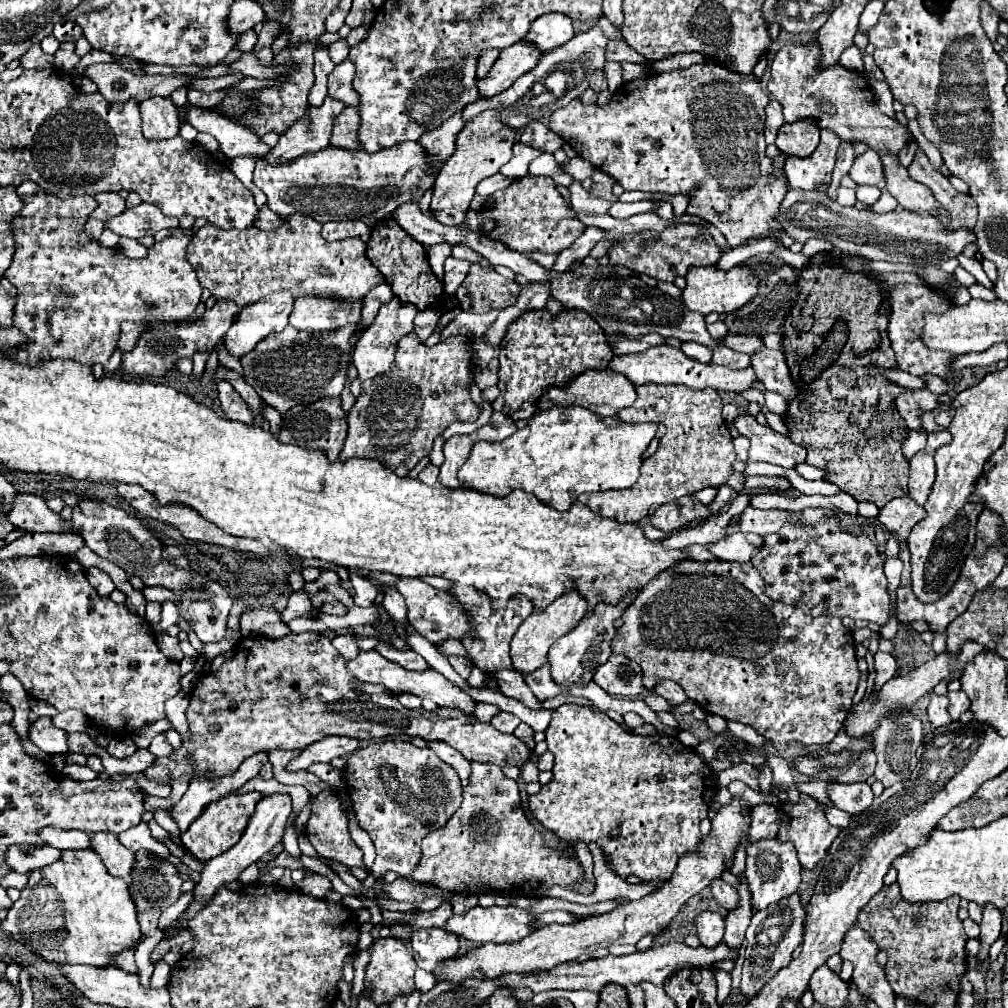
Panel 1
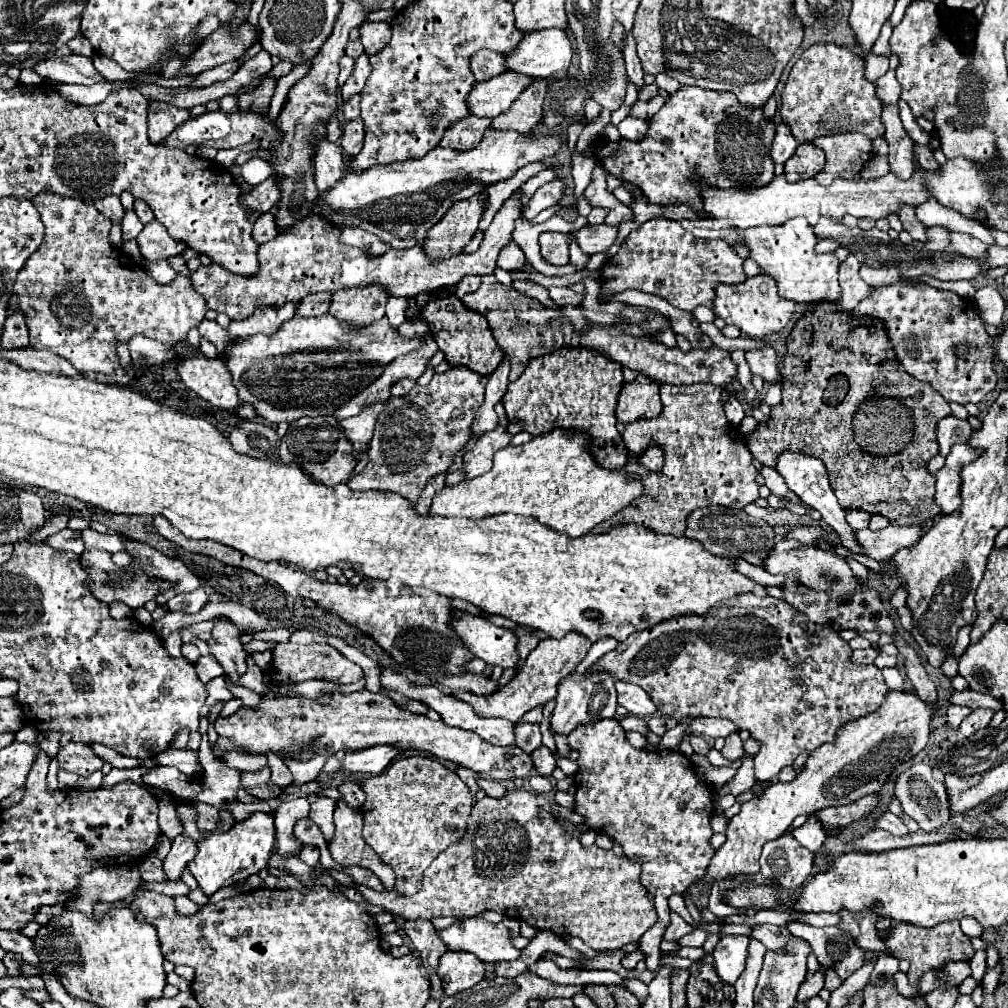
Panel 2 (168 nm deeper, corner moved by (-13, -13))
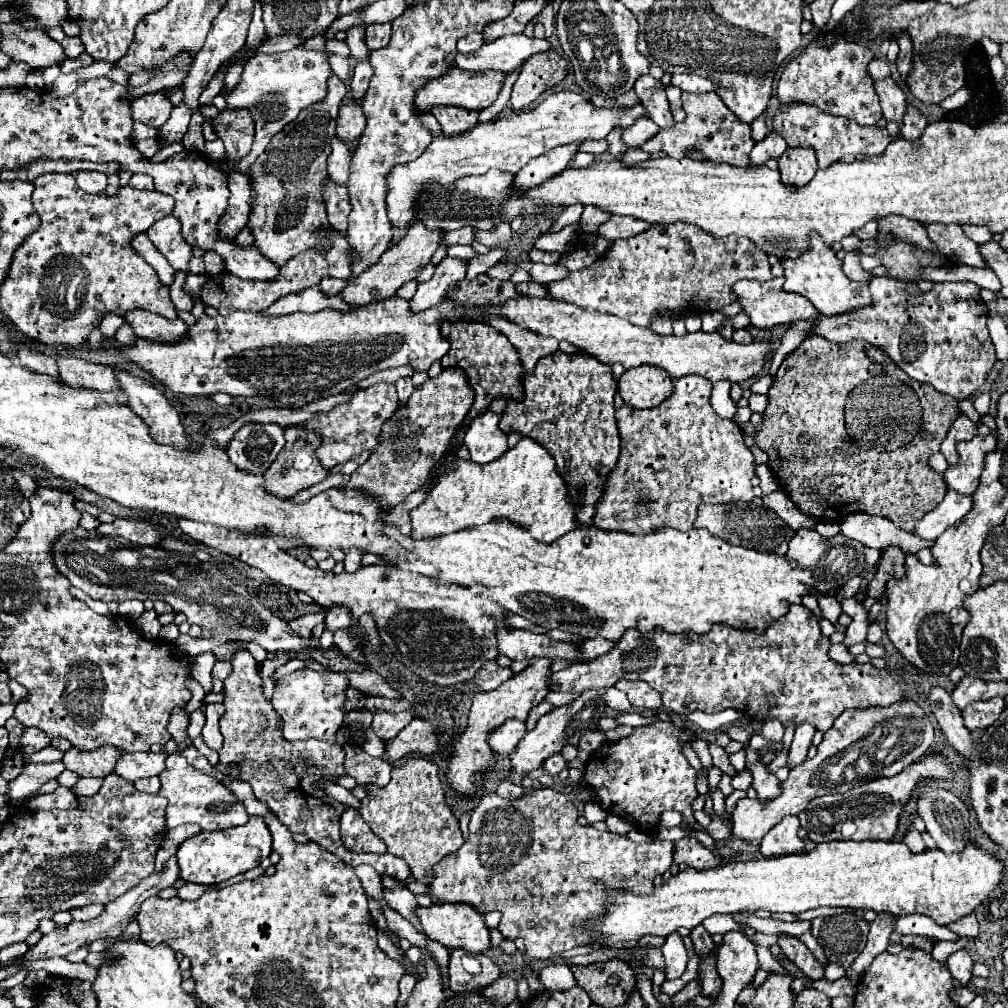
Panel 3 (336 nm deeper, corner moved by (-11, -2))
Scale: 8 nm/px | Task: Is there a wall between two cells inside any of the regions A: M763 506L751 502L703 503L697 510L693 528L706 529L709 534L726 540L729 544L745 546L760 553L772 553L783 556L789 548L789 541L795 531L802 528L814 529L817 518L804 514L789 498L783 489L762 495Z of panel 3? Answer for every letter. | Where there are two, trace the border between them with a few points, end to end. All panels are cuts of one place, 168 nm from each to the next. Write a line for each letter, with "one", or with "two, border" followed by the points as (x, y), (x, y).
A: two, border (763, 506), (769, 507), (794, 531)

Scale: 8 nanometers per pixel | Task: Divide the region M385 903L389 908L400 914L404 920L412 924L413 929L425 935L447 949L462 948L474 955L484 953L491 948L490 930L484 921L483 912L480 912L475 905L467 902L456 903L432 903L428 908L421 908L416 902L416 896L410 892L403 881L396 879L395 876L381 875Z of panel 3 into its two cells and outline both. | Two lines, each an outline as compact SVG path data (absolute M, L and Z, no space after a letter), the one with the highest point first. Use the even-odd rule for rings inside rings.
M381 875L381 880L385 903L388 903L389 908L394 909L404 920L408 920L413 929L423 934L424 929L416 914L419 906L414 893L410 892L403 881L396 879L395 876Z
M467 902L456 903L432 903L428 908L419 907L416 912L419 916L423 935L433 940L447 949L462 948L474 955L484 953L491 948L490 930L484 921L483 912L480 912L475 905L467 904Z

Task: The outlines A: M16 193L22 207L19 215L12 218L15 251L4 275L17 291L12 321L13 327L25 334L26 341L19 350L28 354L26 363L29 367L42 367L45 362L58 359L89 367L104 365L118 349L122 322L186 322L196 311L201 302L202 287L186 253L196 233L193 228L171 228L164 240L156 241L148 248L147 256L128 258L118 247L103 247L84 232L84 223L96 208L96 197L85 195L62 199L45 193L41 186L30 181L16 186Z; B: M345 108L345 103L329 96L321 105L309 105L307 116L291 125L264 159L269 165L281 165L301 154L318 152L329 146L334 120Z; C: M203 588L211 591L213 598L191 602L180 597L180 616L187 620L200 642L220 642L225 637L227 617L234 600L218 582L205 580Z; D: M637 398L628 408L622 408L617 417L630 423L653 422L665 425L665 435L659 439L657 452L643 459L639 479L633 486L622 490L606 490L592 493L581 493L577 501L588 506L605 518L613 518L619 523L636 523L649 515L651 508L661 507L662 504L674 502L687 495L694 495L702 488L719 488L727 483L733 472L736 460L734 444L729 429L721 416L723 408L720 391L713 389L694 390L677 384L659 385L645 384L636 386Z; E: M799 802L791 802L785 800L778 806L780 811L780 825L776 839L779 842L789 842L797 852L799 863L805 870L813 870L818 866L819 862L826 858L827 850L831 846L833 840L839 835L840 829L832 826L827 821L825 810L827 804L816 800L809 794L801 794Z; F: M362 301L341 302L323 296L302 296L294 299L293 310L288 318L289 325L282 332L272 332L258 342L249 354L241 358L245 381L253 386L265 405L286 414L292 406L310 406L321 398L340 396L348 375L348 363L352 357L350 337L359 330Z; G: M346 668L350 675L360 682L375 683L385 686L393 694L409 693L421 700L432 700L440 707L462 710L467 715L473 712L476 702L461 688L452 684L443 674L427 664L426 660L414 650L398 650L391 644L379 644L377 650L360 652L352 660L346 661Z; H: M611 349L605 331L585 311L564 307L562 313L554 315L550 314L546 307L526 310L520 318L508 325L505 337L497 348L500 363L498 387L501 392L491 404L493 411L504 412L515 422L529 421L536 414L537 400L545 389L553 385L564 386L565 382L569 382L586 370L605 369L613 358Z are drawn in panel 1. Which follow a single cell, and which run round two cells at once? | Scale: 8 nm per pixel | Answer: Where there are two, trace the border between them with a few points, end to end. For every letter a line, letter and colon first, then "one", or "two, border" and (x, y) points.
A: one
B: one
C: one
D: one
E: one
F: two, border (358, 324), (347, 323), (334, 330), (321, 332), (297, 329), (289, 325)
G: two, border (376, 651), (406, 669), (416, 671), (427, 667), (430, 668)
H: one

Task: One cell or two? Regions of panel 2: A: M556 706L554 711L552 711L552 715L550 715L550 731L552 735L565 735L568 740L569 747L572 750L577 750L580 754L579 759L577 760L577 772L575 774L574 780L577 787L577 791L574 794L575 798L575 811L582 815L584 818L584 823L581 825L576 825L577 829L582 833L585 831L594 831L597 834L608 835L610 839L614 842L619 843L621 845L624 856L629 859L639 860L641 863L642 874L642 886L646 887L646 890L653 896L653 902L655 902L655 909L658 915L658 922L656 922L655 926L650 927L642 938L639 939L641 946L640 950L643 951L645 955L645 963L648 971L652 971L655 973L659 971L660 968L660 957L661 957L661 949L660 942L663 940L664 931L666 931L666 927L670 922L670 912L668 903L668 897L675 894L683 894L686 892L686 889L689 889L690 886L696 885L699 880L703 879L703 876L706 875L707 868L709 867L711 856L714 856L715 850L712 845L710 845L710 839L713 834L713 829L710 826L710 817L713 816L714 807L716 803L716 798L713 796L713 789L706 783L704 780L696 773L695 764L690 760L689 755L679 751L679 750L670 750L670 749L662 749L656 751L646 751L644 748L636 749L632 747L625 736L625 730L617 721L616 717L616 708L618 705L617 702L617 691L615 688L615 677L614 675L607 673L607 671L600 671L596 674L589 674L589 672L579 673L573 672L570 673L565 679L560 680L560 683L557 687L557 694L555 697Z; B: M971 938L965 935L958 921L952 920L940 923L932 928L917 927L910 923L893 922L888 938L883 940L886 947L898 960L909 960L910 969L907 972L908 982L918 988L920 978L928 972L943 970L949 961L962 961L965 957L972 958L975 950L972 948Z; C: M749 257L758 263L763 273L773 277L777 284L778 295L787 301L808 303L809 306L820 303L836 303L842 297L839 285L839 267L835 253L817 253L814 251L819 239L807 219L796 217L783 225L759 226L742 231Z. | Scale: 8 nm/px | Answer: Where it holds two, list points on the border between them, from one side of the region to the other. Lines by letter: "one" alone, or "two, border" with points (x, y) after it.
A: two, border (615, 717), (600, 718), (593, 722), (579, 724), (569, 736)
B: one
C: one

